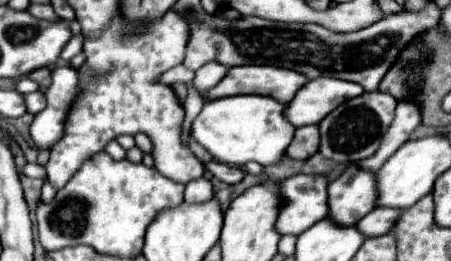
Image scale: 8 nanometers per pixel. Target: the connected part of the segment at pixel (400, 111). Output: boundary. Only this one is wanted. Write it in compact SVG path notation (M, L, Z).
M398 102L398 106L396 106L396 118L394 118L392 126L388 128L388 132L384 134L380 148L376 150L376 154L372 158L360 160L358 168L380 170L380 166L410 138L410 134L414 132L414 128L420 126L420 124L422 124L420 106L416 106L414 102Z

